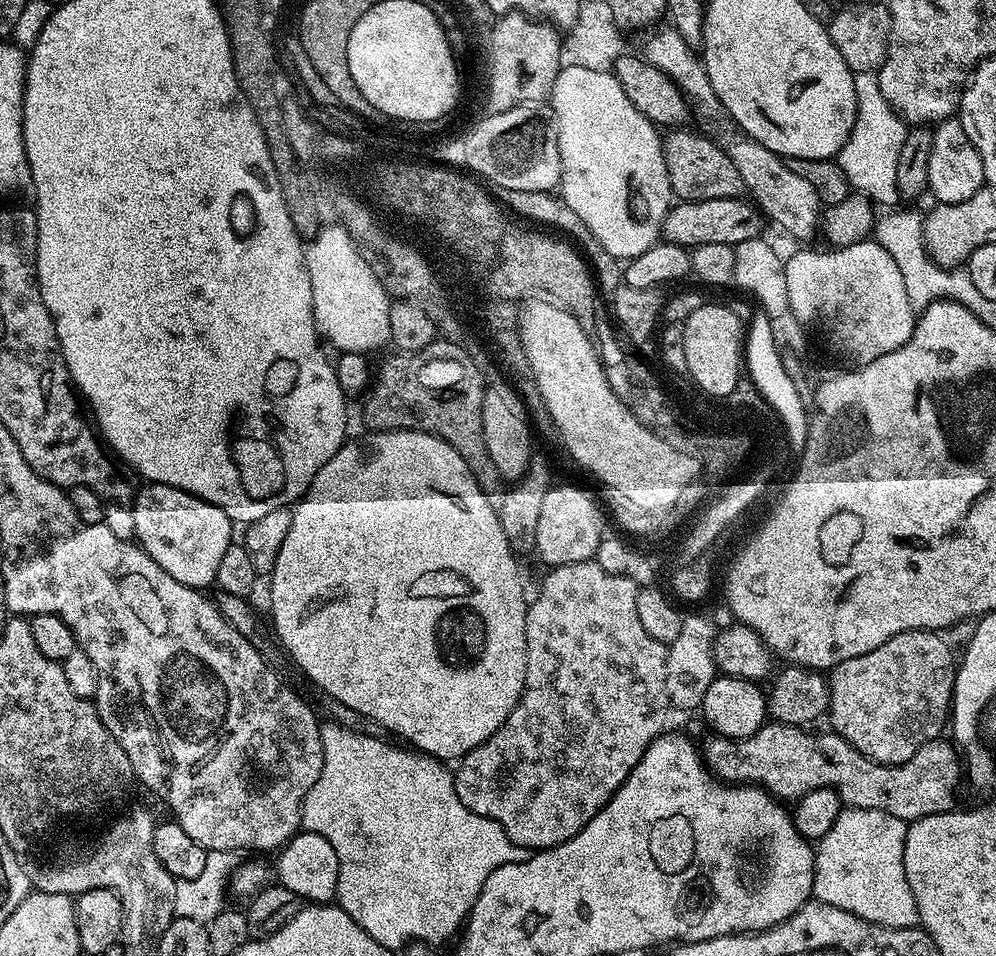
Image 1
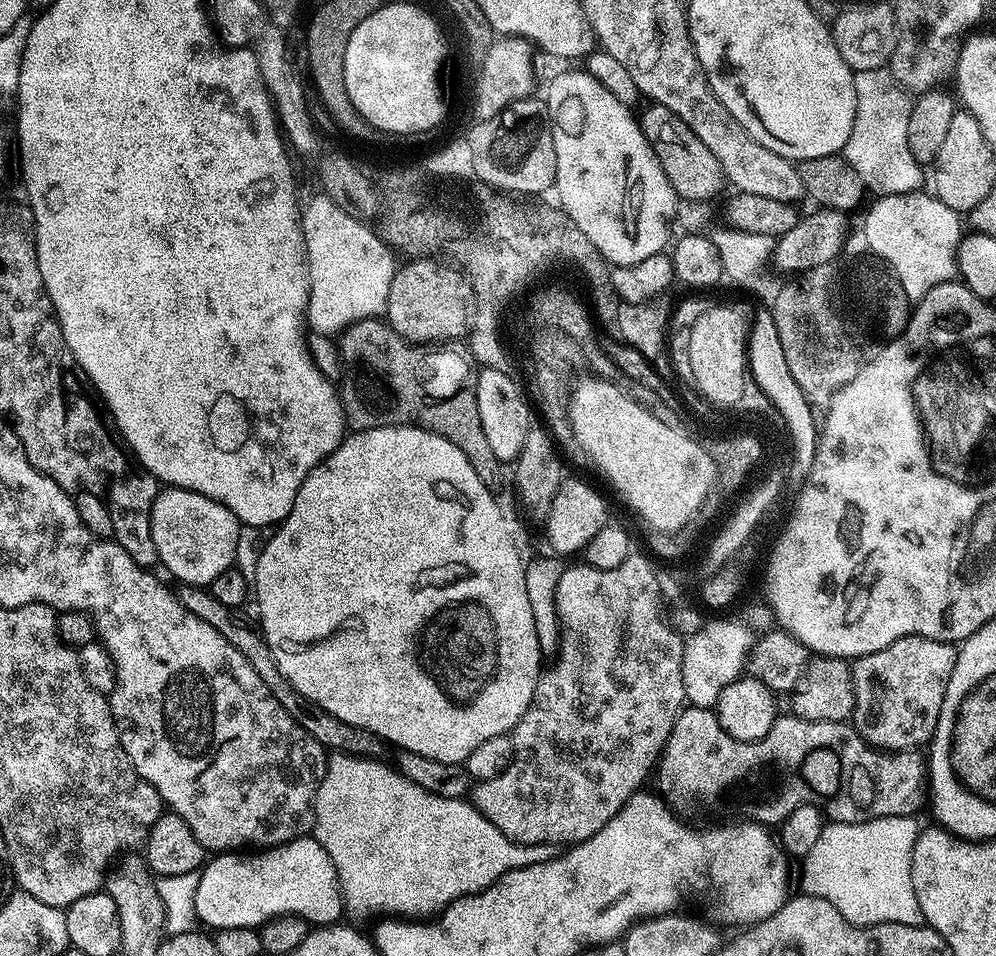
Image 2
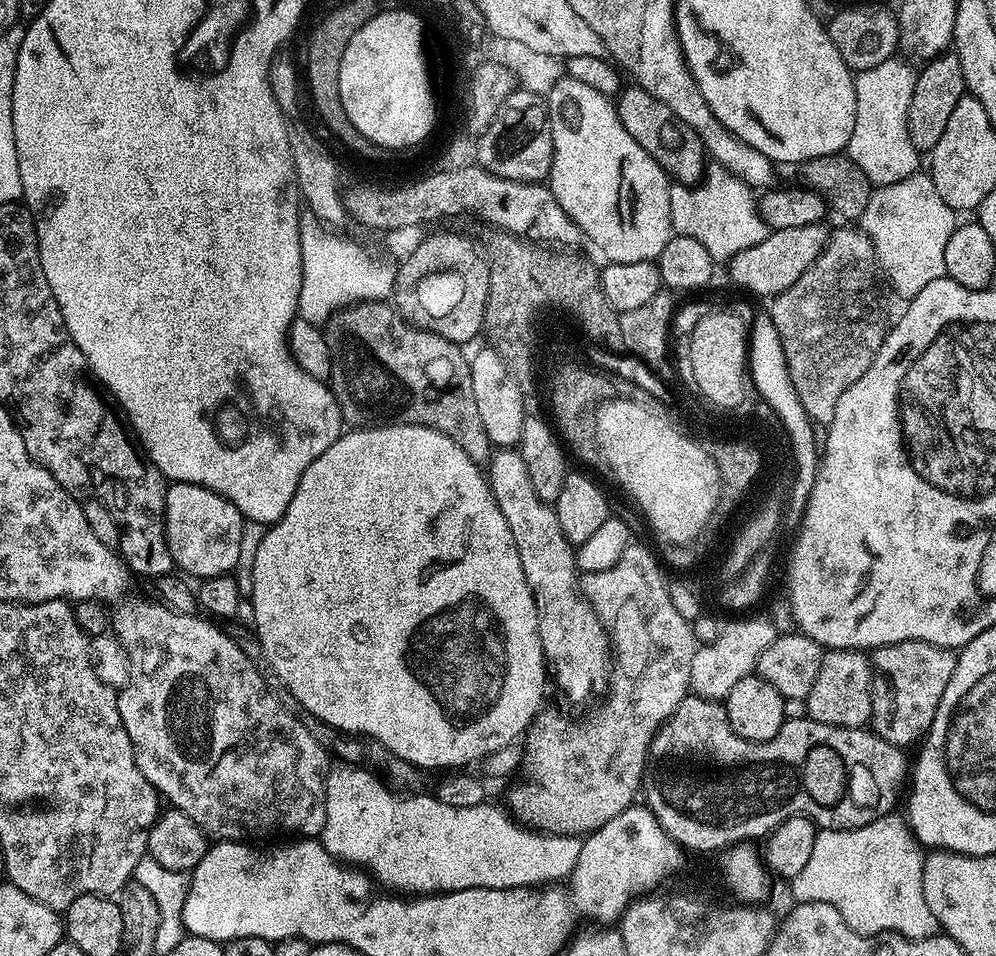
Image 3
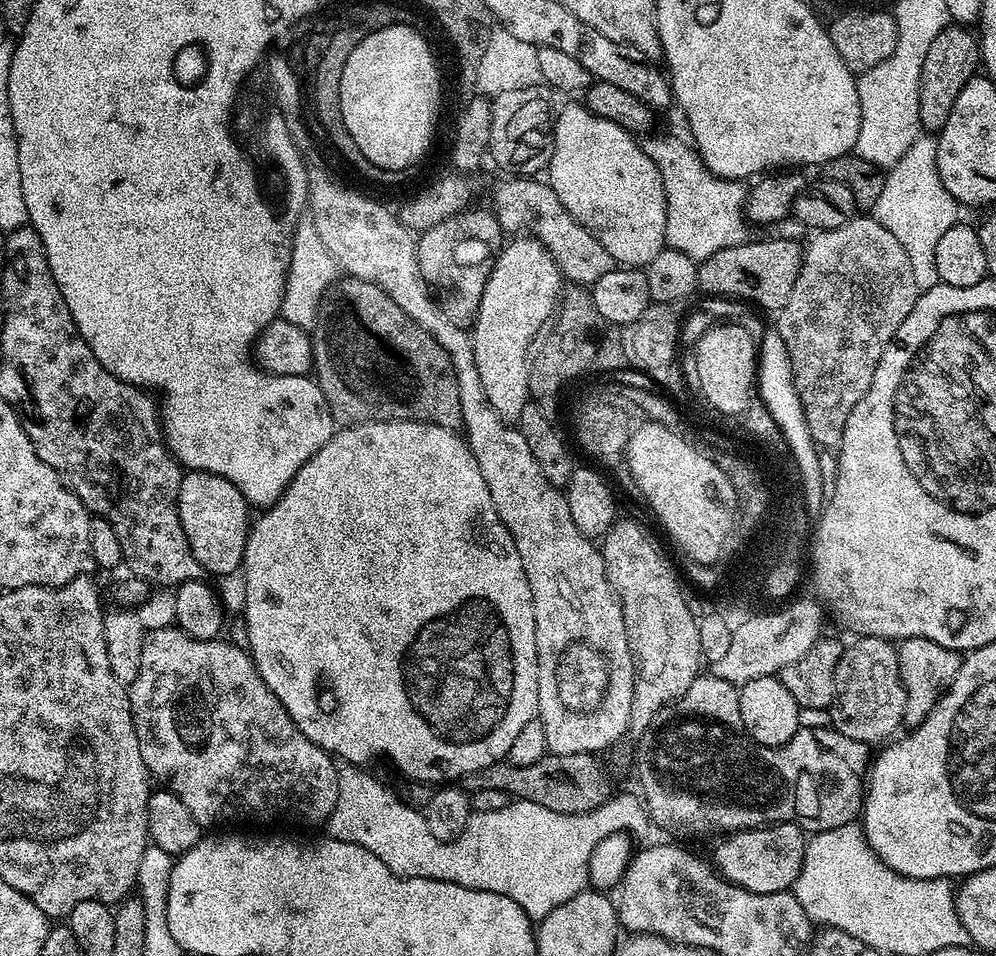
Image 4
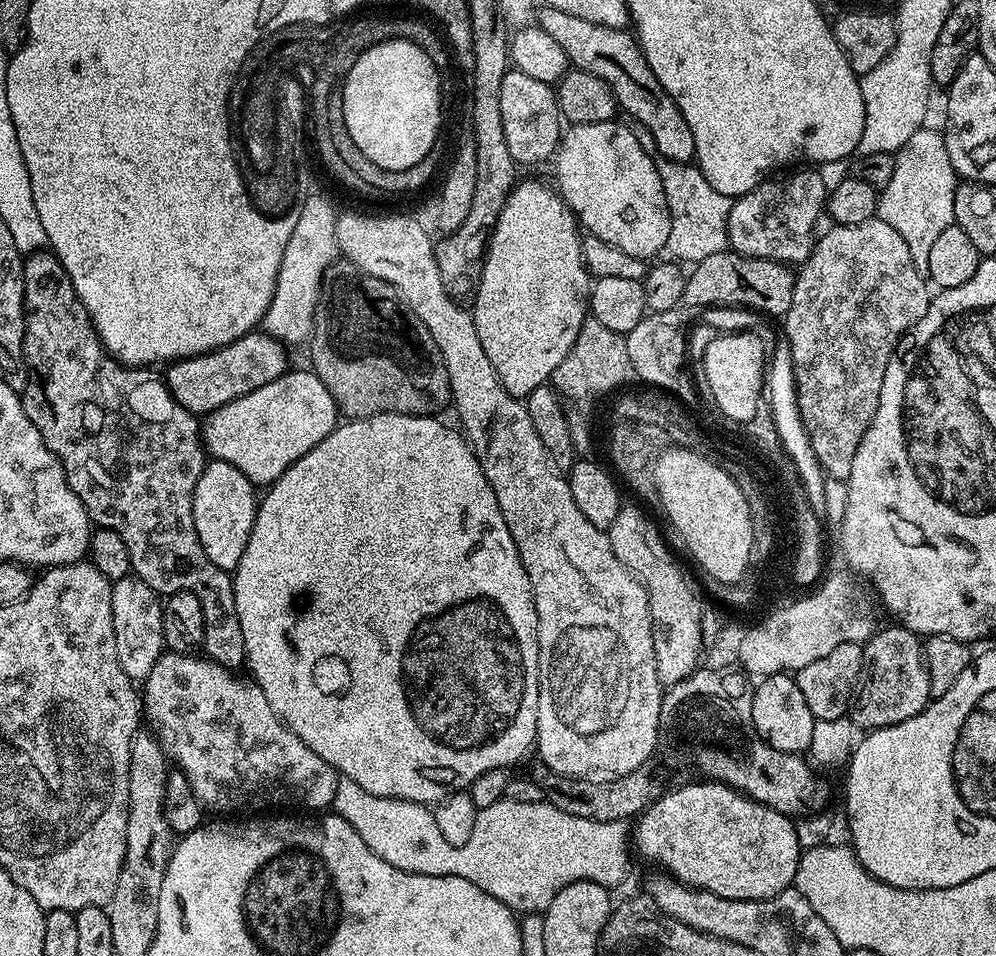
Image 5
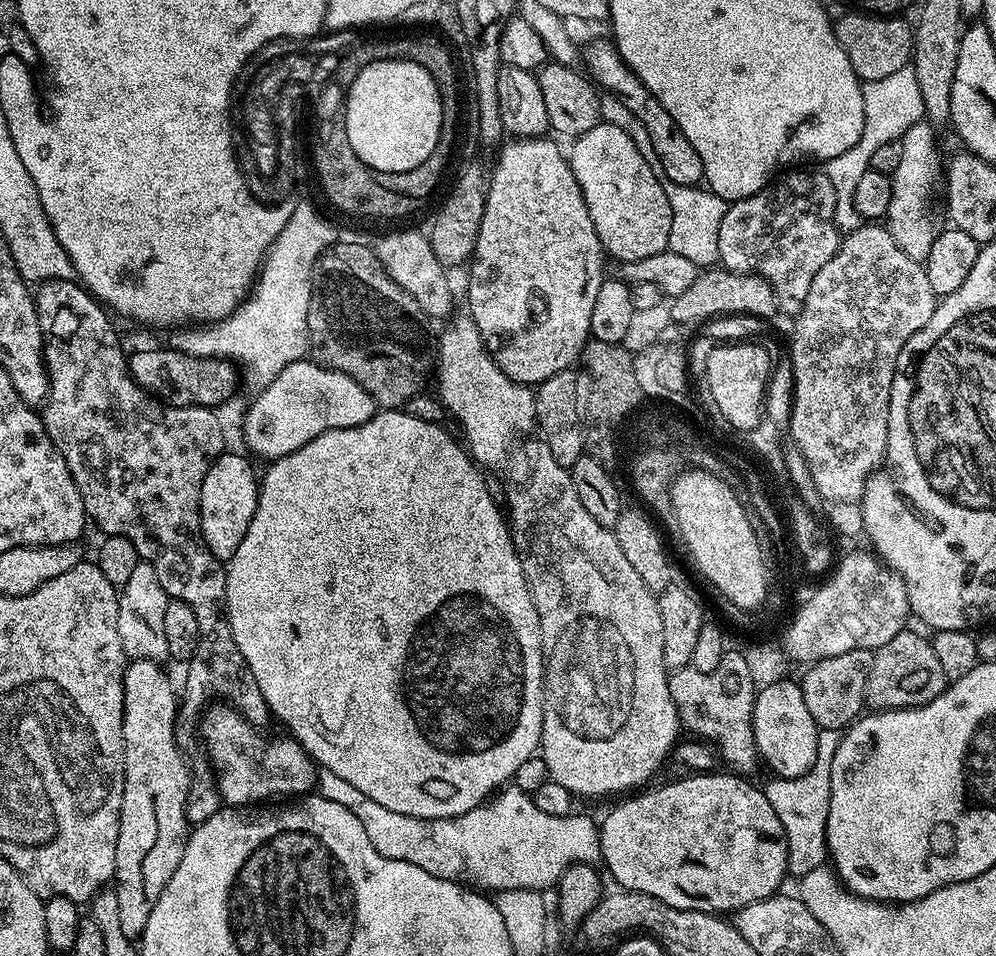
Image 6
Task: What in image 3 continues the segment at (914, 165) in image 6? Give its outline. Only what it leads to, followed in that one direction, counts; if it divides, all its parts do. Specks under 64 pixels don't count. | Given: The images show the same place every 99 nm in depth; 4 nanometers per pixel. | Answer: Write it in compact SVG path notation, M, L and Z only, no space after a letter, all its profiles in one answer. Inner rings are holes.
M924 170L902 178L902 182L879 185L858 221L859 227L872 239L883 275L884 272L888 275L893 288L903 298L916 296L918 290L945 276L946 242L950 242L957 223L957 213L938 198L931 175Z

